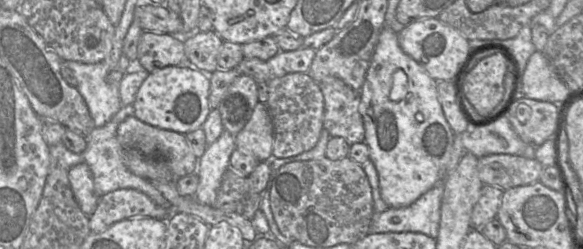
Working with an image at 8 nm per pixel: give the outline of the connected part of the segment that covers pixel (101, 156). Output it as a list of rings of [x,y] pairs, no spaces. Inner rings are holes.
[[[122,107],[112,118],[110,121],[108,121],[104,126],[95,127],[88,135],[85,136],[85,140],[87,142],[86,149],[81,153],[74,153],[68,148],[66,148],[63,143],[57,144],[57,145],[50,145],[49,151],[51,158],[57,160],[58,164],[63,167],[64,169],[69,171],[69,169],[79,163],[86,163],[93,174],[93,182],[94,182],[94,188],[99,197],[102,195],[118,190],[118,189],[135,189],[138,191],[143,192],[146,194],[152,201],[154,201],[157,205],[167,207],[169,206],[168,201],[165,199],[165,197],[162,195],[162,193],[154,186],[153,182],[139,177],[132,173],[127,166],[124,164],[124,150],[130,150],[125,149],[120,144],[118,138],[117,138],[117,128],[121,121],[123,121],[127,117],[127,112],[124,107]]]

